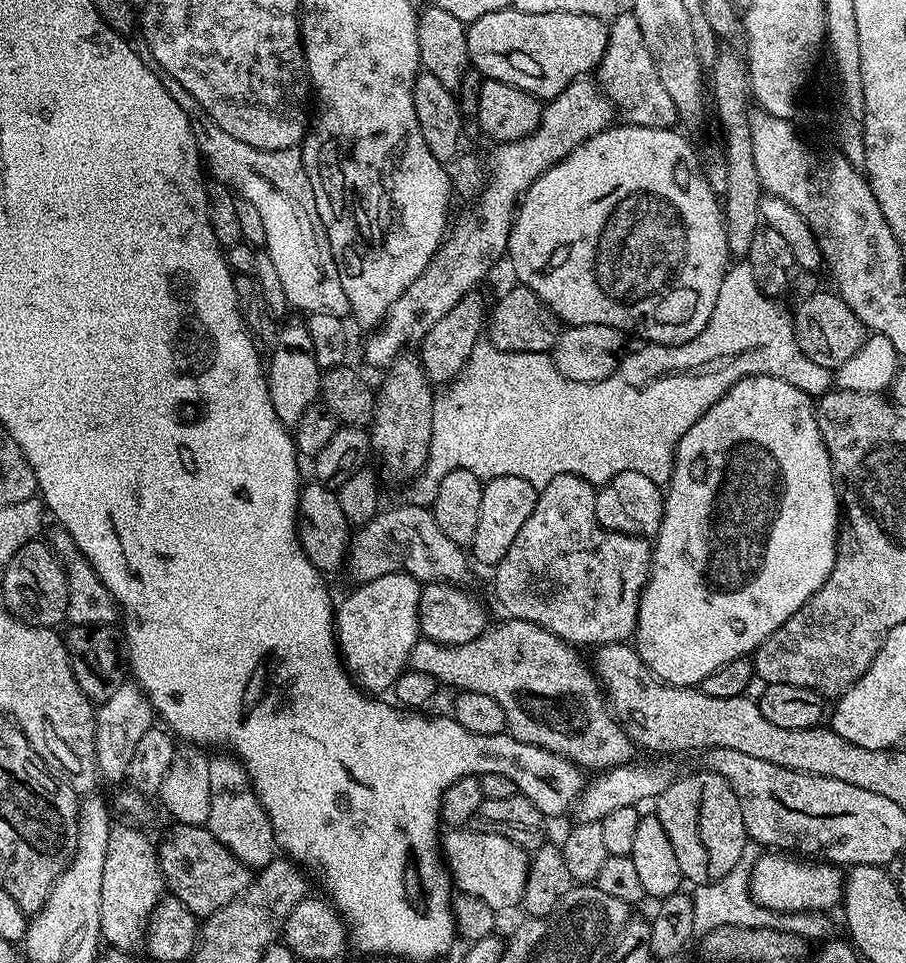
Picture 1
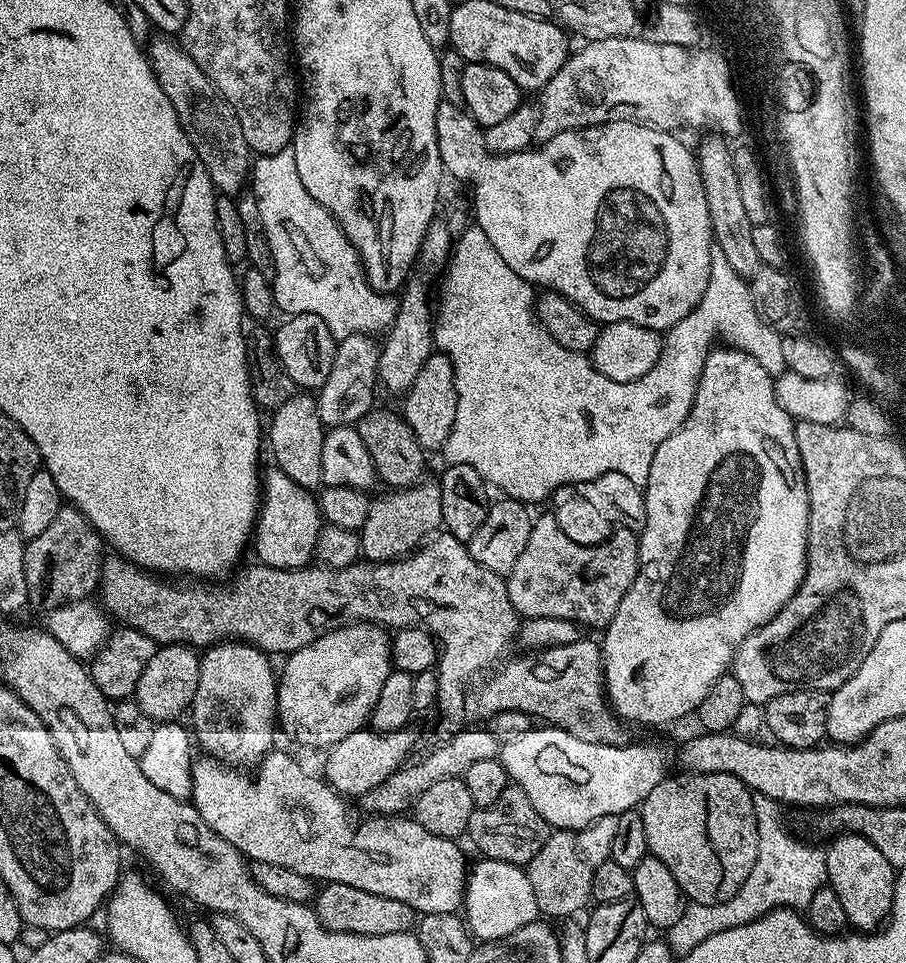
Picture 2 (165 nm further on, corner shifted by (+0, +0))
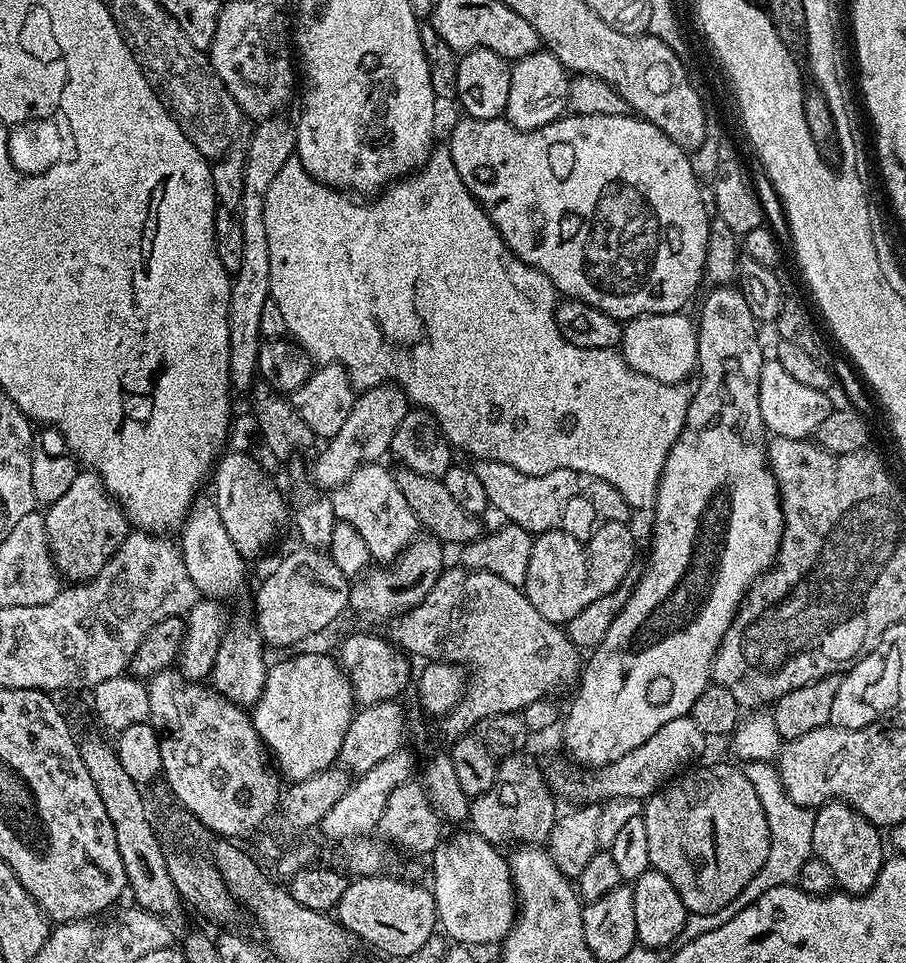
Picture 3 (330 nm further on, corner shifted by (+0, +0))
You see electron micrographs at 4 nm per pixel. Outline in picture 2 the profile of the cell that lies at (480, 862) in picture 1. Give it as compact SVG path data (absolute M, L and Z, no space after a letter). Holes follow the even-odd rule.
M279 750L269 752L259 764L255 765L253 772L256 773L253 776L247 776L244 772L247 771L226 764L223 760L215 760L213 756L207 754L197 755L192 762L192 795L190 802L198 810L198 814L202 814L202 822L206 822L206 826L210 826L210 830L217 832L224 841L237 848L249 861L274 862L277 866L286 866L289 870L298 870L298 874L309 876L313 882L345 884L346 886L354 886L358 890L366 890L366 894L378 894L382 898L394 898L398 902L410 906L413 913L416 914L426 916L446 914L447 912L456 912L463 905L470 864L469 861L464 861L464 852L456 845L459 843L453 837L430 834L430 830L426 830L426 826L422 826L416 819L409 818L404 814L394 816L372 814L367 817L369 820L359 820L358 817L352 816L351 810L348 809L349 801L332 789L327 780L319 775L316 775L317 777L311 776L294 757L287 756L286 753L279 752Z

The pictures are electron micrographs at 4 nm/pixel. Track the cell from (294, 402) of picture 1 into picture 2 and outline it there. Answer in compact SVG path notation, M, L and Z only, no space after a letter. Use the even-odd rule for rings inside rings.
M295 394L288 401L282 402L272 413L272 421L266 424L266 444L272 447L275 467L294 478L298 486L316 490L322 484L322 442L326 425L320 419L316 405L316 396L312 394Z

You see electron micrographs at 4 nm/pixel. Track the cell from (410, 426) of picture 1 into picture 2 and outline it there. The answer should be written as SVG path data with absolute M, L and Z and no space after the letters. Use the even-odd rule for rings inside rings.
M425 478L409 488L397 488L385 493L385 496L377 500L375 497L369 503L366 522L358 533L363 559L368 562L399 560L415 552L444 522L442 490L435 479Z

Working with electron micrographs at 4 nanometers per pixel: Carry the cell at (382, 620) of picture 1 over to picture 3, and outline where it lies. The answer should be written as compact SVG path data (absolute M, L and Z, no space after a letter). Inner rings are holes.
M304 652L269 667L262 698L250 715L265 749L280 762L278 768L283 779L295 782L337 763L342 738L346 738L356 707L352 684L339 663L320 652Z

